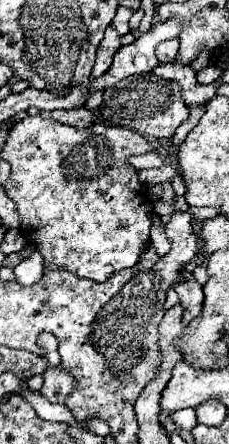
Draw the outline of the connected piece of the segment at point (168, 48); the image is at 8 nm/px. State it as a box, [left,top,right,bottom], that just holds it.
[156,39,180,63]

